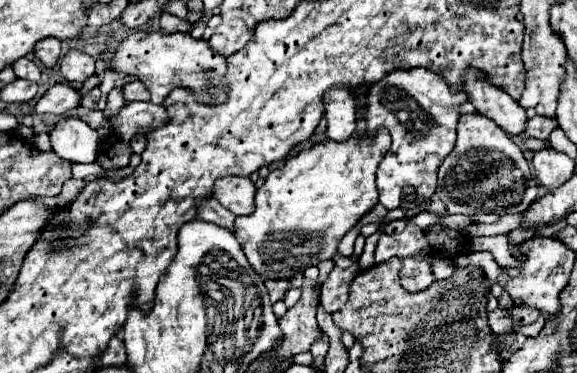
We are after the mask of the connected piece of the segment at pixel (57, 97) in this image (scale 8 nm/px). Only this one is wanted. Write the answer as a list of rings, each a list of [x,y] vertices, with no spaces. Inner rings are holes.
[[[64,83],[54,85],[54,87],[50,87],[50,89],[42,95],[42,99],[38,101],[38,105],[36,105],[36,115],[44,115],[44,113],[64,115],[64,113],[68,113],[70,109],[78,107],[78,105],[80,105],[80,99],[82,99],[82,95],[80,95],[76,89],[72,89],[70,85],[64,85]]]

